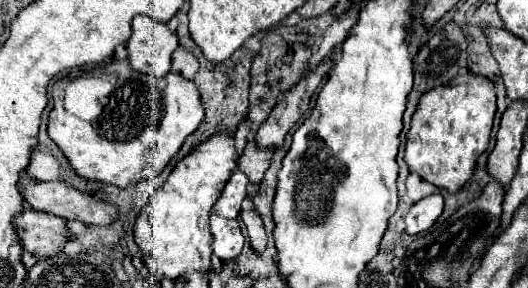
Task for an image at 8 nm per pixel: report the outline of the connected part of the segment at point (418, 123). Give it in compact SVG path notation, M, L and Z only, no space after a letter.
M468 73L424 93L406 133L404 161L410 171L436 187L458 191L472 177L476 159L488 149L494 113L496 85L488 77Z

